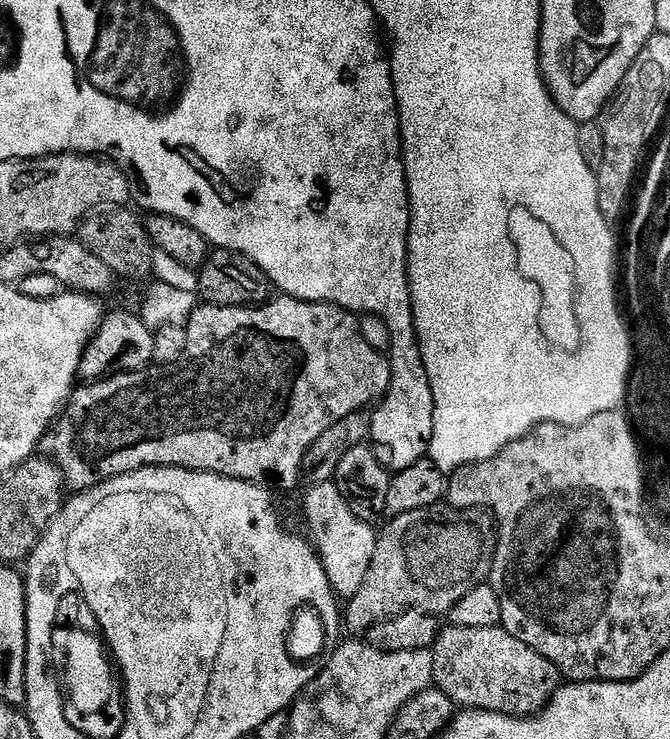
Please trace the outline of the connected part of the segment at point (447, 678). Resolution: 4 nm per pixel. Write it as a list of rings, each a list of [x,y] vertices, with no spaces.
[[[451,626],[445,627],[441,631],[439,640],[436,641],[432,653],[432,677],[435,687],[440,691],[445,692],[453,702],[453,705],[459,706],[464,710],[479,710],[482,712],[497,712],[503,716],[514,716],[517,718],[527,718],[537,715],[544,711],[550,703],[550,697],[553,695],[554,687],[552,688],[553,669],[546,666],[545,661],[540,657],[533,648],[528,648],[526,642],[522,642],[518,638],[511,636],[503,626],[495,628],[454,628]]]

